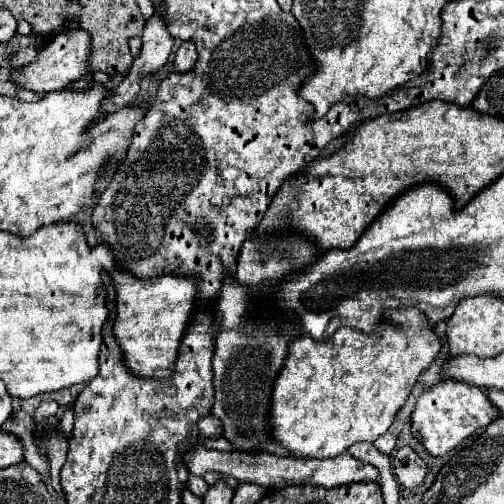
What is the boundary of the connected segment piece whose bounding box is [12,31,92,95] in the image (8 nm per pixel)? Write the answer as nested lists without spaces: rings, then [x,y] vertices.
[[[82,31],[82,33],[60,33],[38,53],[38,57],[30,65],[26,65],[20,73],[16,73],[12,81],[26,87],[26,89],[42,93],[42,95],[50,93],[50,91],[64,89],[66,85],[74,83],[76,79],[82,79],[88,73],[90,53],[92,53],[90,33],[86,33],[86,31]]]

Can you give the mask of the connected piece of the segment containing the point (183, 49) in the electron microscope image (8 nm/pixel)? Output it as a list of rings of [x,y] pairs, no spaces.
[[[184,41],[184,43],[178,47],[178,51],[176,51],[174,67],[176,67],[176,71],[186,73],[186,71],[190,71],[190,69],[194,67],[196,59],[198,59],[196,45],[194,45],[194,43],[190,43],[190,41]]]

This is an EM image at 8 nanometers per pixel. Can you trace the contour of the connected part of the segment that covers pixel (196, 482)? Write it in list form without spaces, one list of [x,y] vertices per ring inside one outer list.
[[[190,475],[190,477],[188,477],[188,489],[190,489],[194,495],[204,497],[204,495],[206,495],[206,489],[208,489],[208,483],[206,483],[202,477],[198,477],[198,475]]]

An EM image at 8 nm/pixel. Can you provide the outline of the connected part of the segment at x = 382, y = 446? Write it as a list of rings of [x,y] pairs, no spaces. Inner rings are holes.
[[[384,433],[382,437],[378,437],[378,441],[374,441],[374,447],[378,447],[382,453],[390,453],[396,445],[396,435],[390,435],[390,433]]]

